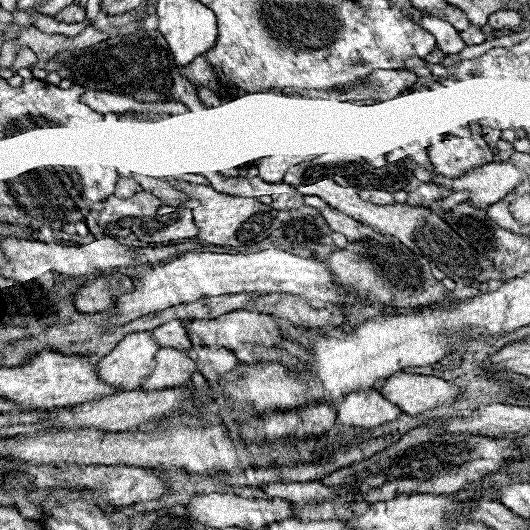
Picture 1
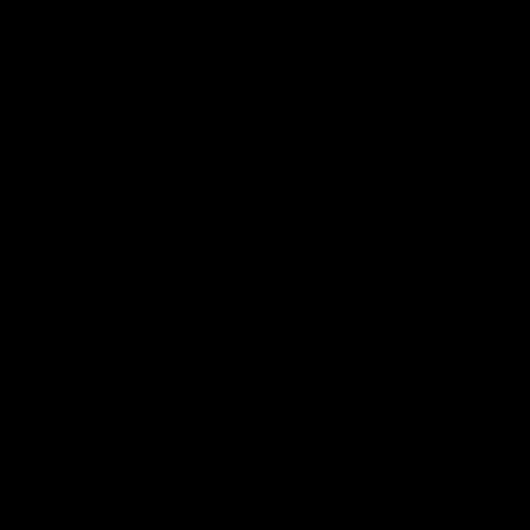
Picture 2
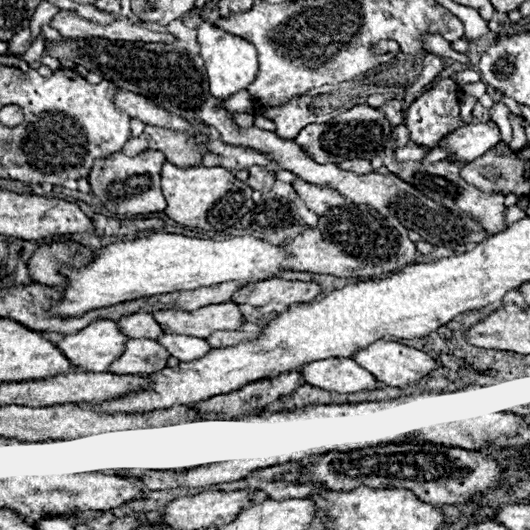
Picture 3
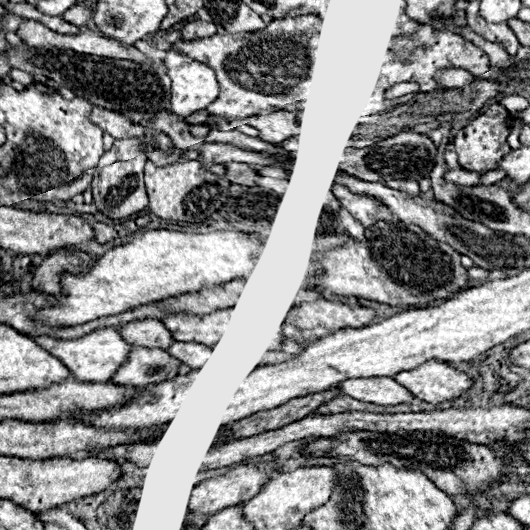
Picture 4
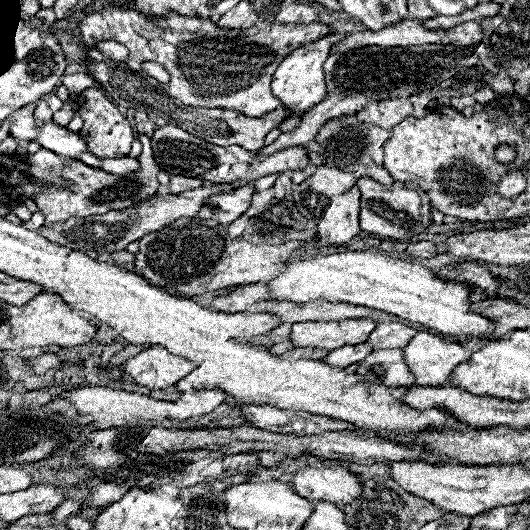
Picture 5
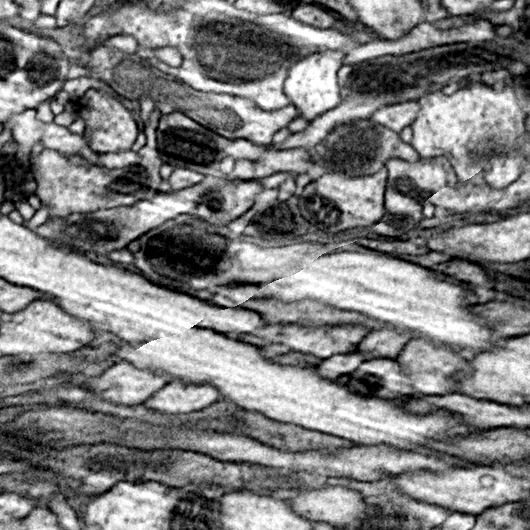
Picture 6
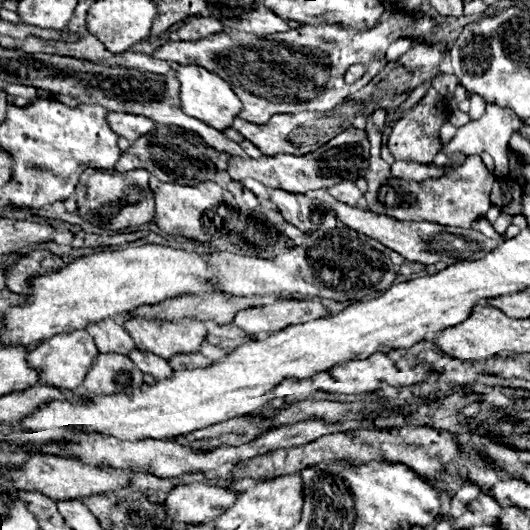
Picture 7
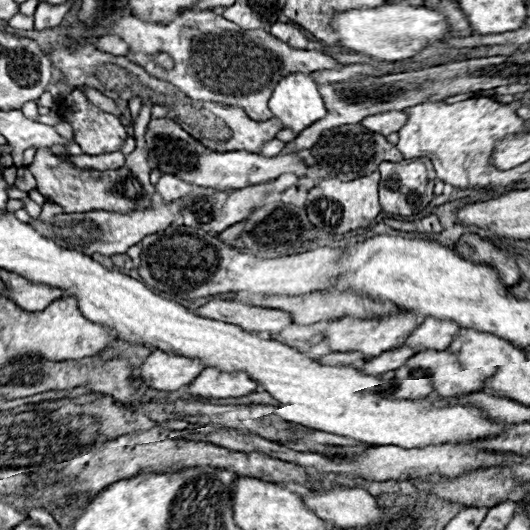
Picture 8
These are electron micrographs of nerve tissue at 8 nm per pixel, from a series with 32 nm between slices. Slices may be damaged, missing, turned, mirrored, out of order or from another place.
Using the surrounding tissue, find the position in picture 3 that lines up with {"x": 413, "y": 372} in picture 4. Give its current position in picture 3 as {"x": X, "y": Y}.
{"x": 368, "y": 350}

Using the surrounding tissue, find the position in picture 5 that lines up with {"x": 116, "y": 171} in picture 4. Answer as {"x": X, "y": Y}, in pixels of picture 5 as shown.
{"x": 395, "y": 195}

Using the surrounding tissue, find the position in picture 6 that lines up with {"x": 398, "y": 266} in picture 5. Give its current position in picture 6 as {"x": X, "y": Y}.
{"x": 387, "y": 267}

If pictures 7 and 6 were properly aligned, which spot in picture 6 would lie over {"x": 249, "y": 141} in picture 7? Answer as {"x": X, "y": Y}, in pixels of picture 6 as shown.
{"x": 281, "y": 130}

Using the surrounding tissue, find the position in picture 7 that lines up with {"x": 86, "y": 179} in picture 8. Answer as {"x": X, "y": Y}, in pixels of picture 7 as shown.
{"x": 436, "y": 191}

